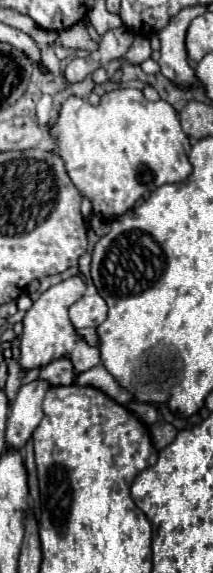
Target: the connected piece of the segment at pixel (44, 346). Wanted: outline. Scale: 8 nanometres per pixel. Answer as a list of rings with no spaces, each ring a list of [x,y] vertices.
[[[80,277],[64,279],[62,283],[44,291],[38,297],[38,301],[34,301],[34,305],[26,311],[26,315],[22,319],[24,329],[22,329],[22,335],[20,335],[20,349],[22,349],[20,365],[22,365],[24,371],[30,371],[34,367],[44,367],[50,361],[54,361],[58,357],[64,357],[64,355],[72,359],[74,373],[86,371],[86,369],[96,367],[96,365],[102,363],[98,348],[86,345],[86,341],[76,335],[76,329],[74,329],[74,325],[70,323],[70,317],[68,317],[70,305],[76,303],[84,295],[84,291],[86,291],[86,285]]]

